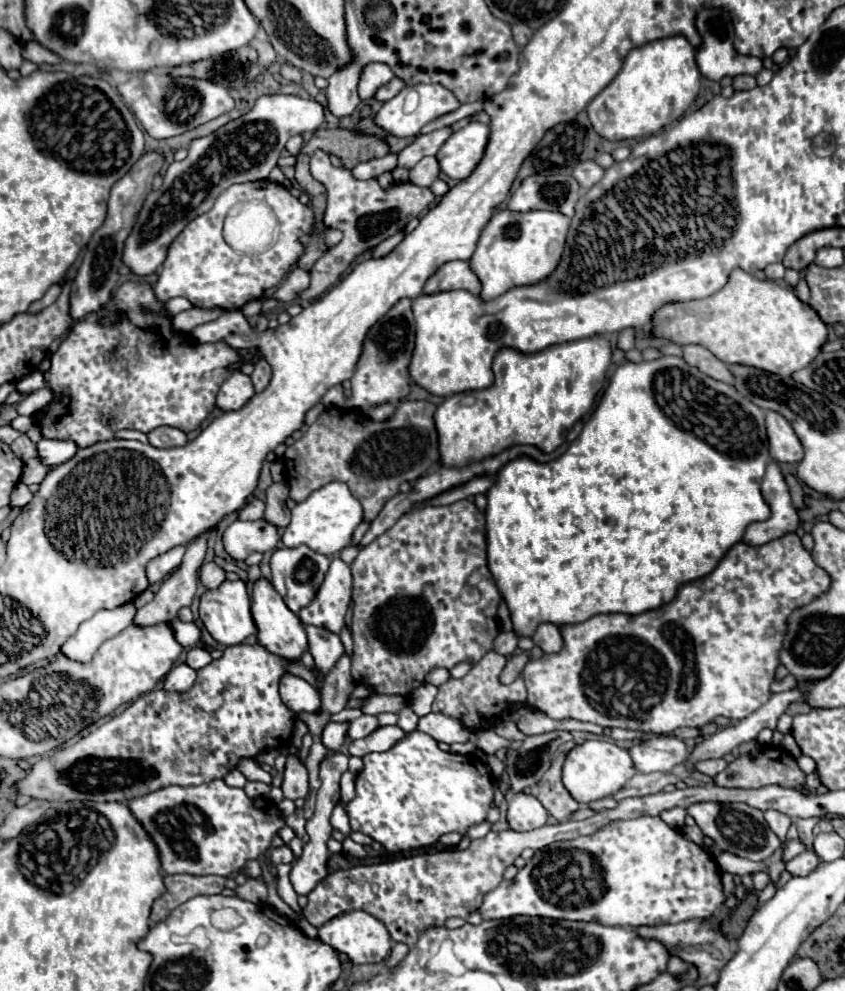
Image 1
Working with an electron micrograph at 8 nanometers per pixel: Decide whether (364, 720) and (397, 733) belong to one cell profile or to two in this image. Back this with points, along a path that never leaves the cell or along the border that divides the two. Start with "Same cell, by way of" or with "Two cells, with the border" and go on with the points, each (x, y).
Two cells, with the border (349, 740), (362, 739), (363, 737), (366, 737), (367, 735), (373, 733), (373, 731), (375, 731), (375, 729), (377, 729), (378, 726), (380, 726)

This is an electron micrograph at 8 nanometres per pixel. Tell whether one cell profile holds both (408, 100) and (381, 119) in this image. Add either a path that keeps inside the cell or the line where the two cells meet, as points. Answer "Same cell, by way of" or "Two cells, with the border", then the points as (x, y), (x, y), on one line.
Same cell, by way of (406, 93), (399, 100), (395, 117)

